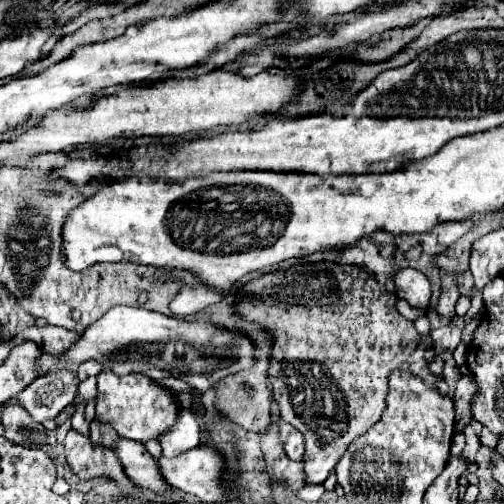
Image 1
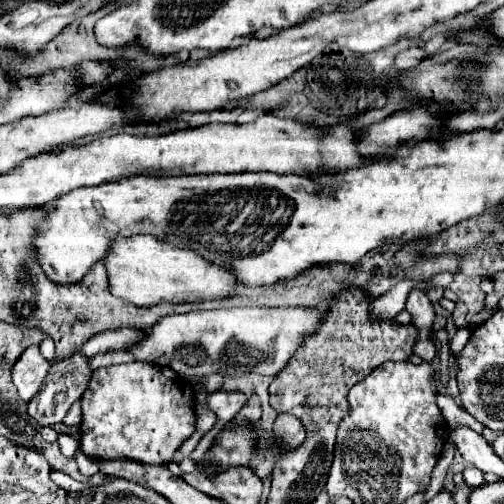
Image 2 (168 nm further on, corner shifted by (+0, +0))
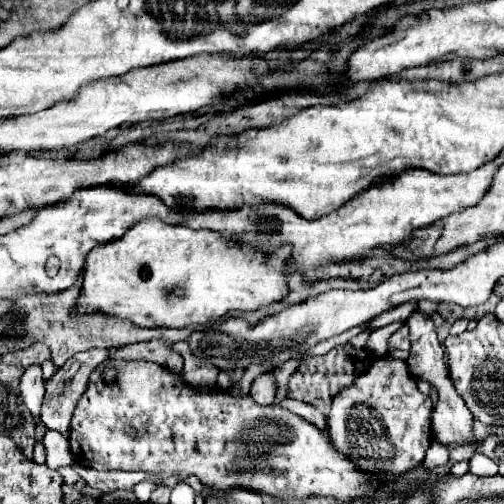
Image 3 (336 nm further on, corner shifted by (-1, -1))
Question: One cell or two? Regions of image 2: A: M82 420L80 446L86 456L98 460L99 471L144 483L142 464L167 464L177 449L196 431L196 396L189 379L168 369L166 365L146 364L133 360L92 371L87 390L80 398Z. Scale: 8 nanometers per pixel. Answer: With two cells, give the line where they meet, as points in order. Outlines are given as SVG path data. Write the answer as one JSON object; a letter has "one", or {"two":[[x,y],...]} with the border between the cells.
{"A":{"two":[[97,459],[99,457],[116,458],[118,456],[127,456],[141,464]]}}

